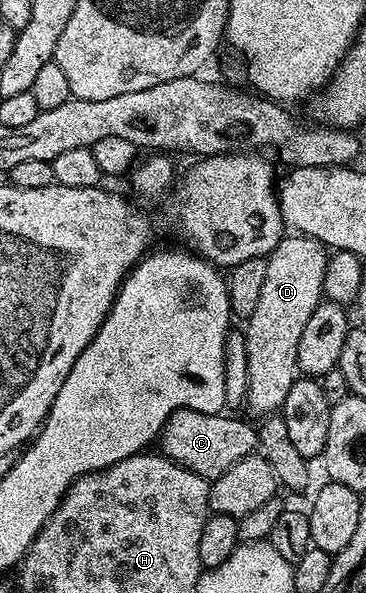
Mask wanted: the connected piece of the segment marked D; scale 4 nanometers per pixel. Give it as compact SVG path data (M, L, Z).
M298 233L288 234L280 239L271 254L266 256L265 286L261 288L261 297L257 301L257 309L245 320L245 334L249 349L249 389L247 390L246 410L251 410L256 417L278 412L282 408L285 397L289 397L289 389L297 378L297 344L301 342L301 332L309 317L313 317L313 309L324 302L323 282L329 258L328 248L318 239L310 235Z

